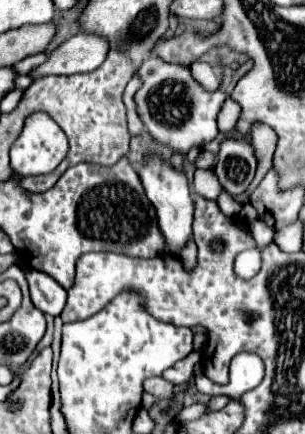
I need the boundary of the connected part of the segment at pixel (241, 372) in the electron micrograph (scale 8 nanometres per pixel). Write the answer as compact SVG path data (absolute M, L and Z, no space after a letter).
M241 352L231 360L231 378L229 384L213 386L209 394L225 395L239 400L247 386L259 386L263 380L263 360L257 354Z

